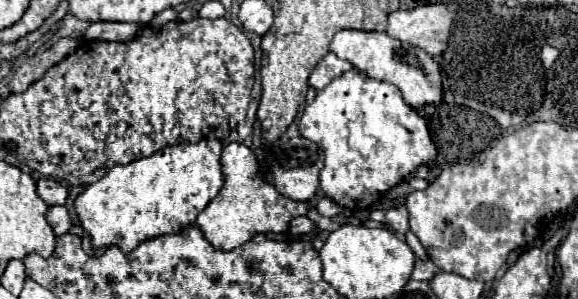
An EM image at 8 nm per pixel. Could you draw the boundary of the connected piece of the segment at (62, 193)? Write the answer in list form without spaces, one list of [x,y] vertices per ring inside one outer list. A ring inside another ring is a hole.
[[[40,179],[38,181],[38,195],[44,199],[46,205],[64,205],[68,199],[68,189],[54,179]]]

